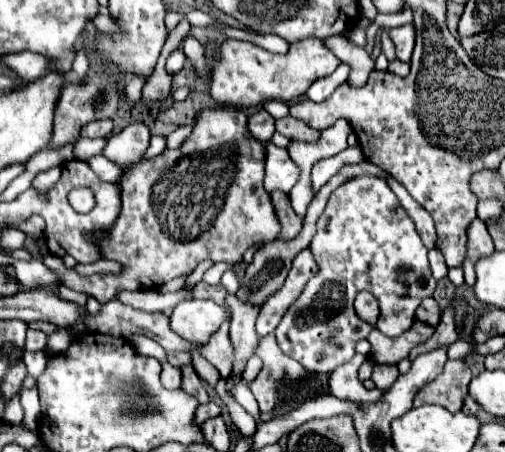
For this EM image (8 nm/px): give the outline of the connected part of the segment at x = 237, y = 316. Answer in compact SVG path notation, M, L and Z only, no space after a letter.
M228 294L226 296L226 304L232 312L232 320L230 320L230 340L236 348L236 360L234 360L234 368L230 378L226 378L226 386L230 392L230 386L234 386L236 382L240 382L240 374L244 372L246 360L254 354L256 346L258 346L258 334L254 328L254 322L258 318L260 306L254 304L244 304L242 300L238 300L236 296Z

